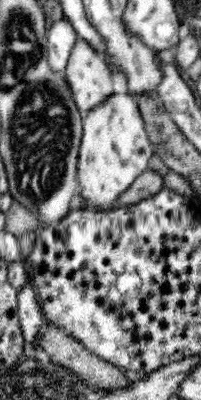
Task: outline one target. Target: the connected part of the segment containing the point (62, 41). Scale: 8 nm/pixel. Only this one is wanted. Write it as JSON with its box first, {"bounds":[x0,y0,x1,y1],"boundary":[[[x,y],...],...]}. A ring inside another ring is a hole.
{"bounds":[47,18,79,75],"boundary":[[[67,18],[58,20],[47,30],[48,56],[51,69],[62,75],[67,67],[71,50],[75,48],[79,36]]]}

